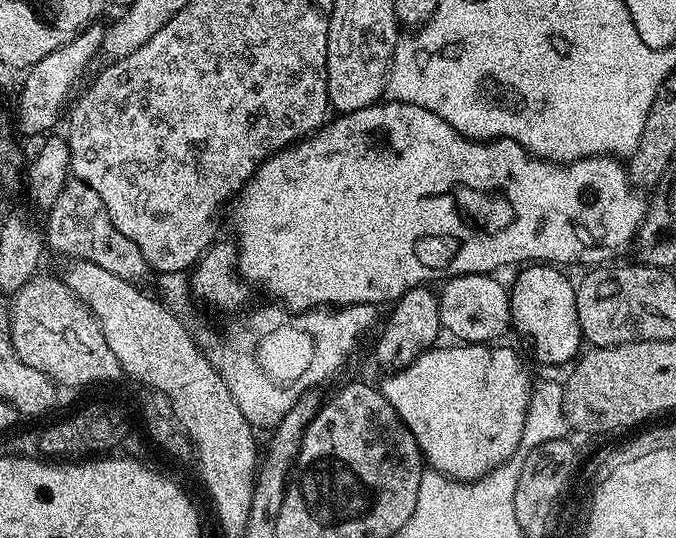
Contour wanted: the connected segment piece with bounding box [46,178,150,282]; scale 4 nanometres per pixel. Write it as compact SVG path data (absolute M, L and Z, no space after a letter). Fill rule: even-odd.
M75 178L68 179L62 186L62 194L58 194L54 206L47 209L46 216L48 216L46 244L58 255L68 256L67 258L72 260L92 262L94 266L102 266L102 270L110 270L110 274L118 274L118 278L123 280L140 282L144 275L149 275L148 263L146 258L142 258L142 252L138 250L138 246L134 246L134 242L130 242L130 238L126 238L126 234L122 234L118 226L114 226L114 222L110 222L110 214L106 214L106 206L102 206L102 198L98 198L98 194L94 194L94 190L86 186L86 182Z

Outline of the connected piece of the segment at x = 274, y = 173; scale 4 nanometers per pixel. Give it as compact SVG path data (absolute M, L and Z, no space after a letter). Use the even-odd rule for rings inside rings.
M388 100L388 101L387 101L387 102L377 102L377 103L375 103L375 104L371 104L371 105L370 105L370 106L366 106L366 107L365 107L365 108L363 108L363 109L362 109L362 110L354 110L354 111L353 111L353 112L346 112L346 113L343 113L343 114L340 114L340 115L337 115L337 116L336 116L336 117L335 117L335 118L332 118L332 119L329 119L329 120L328 120L328 121L327 121L327 123L325 123L325 125L324 125L324 127L323 127L323 128L318 128L318 129L316 129L316 131L315 131L315 132L313 132L313 133L312 133L312 135L311 135L311 136L305 136L305 137L304 137L304 139L302 139L302 140L298 140L298 141L296 141L296 143L294 143L294 144L292 144L292 145L290 145L290 146L289 146L289 148L284 148L284 149L283 149L283 150L281 150L281 151L280 151L280 152L276 152L276 153L275 153L275 154L274 154L274 155L273 155L273 156L272 156L272 157L271 157L271 158L270 158L270 159L268 159L268 160L264 160L264 161L263 161L263 162L262 162L262 163L261 163L261 164L260 164L260 165L259 165L259 166L257 166L257 168L256 168L256 173L254 173L254 174L253 174L253 175L252 175L252 177L250 177L250 178L249 178L249 180L248 180L248 181L247 181L247 182L246 182L246 183L244 183L244 187L243 187L243 188L241 188L241 189L240 189L240 191L239 191L239 193L238 193L238 199L237 199L237 200L236 200L236 201L235 201L235 203L233 203L233 204L232 204L232 205L231 205L231 208L232 208L232 207L233 207L233 208L232 208L232 224L233 224L233 226L234 226L234 227L236 227L236 236L235 236L235 235L234 235L234 240L235 240L235 243L236 243L236 244L237 244L237 245L238 245L238 271L239 271L239 273L240 273L240 275L241 275L241 276L243 276L243 277L244 277L244 279L245 279L245 281L247 281L247 283L248 283L248 284L249 284L249 285L252 285L252 286L255 286L255 284L257 284L257 286L258 286L258 287L260 287L260 288L265 288L265 290L266 290L266 291L268 291L268 292L269 292L269 294L270 294L270 295L272 295L272 296L273 296L273 298L274 298L274 299L276 299L276 300L273 300L273 301L276 301L276 302L282 302L282 304L283 304L283 307L285 307L285 308L287 308L287 309L289 309L289 310L291 310L291 311L294 311L294 312L307 312L307 311L308 311L308 309L309 309L309 308L316 308L316 307L319 307L319 306L343 306L343 305L345 305L345 304L372 304L372 303L373 303L373 300L374 300L374 298L372 298L372 296L388 296L388 295L390 295L390 296L389 296L389 297L391 297L391 296L392 296L392 295L393 295L393 294L399 294L399 293L401 293L401 292L405 292L405 290L407 290L407 289L408 289L408 288L419 288L419 287L421 287L421 285L423 285L423 284L424 284L424 283L425 283L425 282L432 282L432 281L428 281L428 280L432 280L432 279L434 279L434 278L435 278L435 276L436 276L436 272L448 272L448 273L444 273L444 274L447 274L447 275L448 275L448 276L449 276L449 277L453 277L453 276L467 276L467 275L469 275L469 274L492 274L492 273L495 273L495 272L496 272L496 271L497 271L497 270L496 270L496 269L495 269L495 268L500 268L500 267L502 267L502 266L503 266L503 264L516 264L516 265L515 265L515 266L520 266L520 265L523 265L523 264L524 264L524 263L525 263L525 262L547 262L547 263L549 263L549 264L551 264L551 265L553 265L553 266L565 266L565 265L564 265L564 264L588 264L588 265L584 265L584 266L600 266L600 265L603 265L603 264L604 264L604 263L605 263L605 262L608 262L608 261L611 261L611 260L608 260L608 259L610 259L610 258L611 258L611 256L616 256L616 255L618 255L618 254L619 254L619 252L624 252L624 251L626 251L626 250L627 250L627 248L628 248L628 251L629 251L629 249L631 249L631 248L632 248L632 247L633 247L633 244L634 244L634 241L635 241L635 238L636 238L636 232L637 232L637 231L638 231L638 229L640 229L640 224L641 224L641 223L642 223L642 221L644 221L644 214L645 214L645 211L646 211L646 200L645 200L645 197L643 197L643 198L642 198L642 197L640 197L640 195L642 195L642 192L641 192L641 189L640 189L640 188L639 188L639 187L637 187L637 185L635 185L635 184L633 184L633 183L632 183L632 178L631 178L631 176L629 176L629 174L628 174L628 169L627 169L627 167L625 167L625 165L624 165L624 164L623 164L623 163L621 163L621 161L620 161L620 160L619 160L619 159L617 159L617 157L614 157L614 156L587 156L587 157L586 157L586 158L582 158L582 159L581 159L581 160L570 160L570 161L567 161L567 162L557 162L557 161L555 161L555 160L542 160L542 159L540 159L540 157L538 157L538 156L534 156L534 155L531 155L531 154L530 154L530 153L529 153L529 152L528 152L528 151L527 151L527 150L526 150L526 149L525 149L525 148L523 148L523 147L522 147L522 146L521 146L521 144L519 144L519 143L518 143L518 142L514 142L514 141L513 141L513 140L486 140L486 141L483 141L483 140L468 140L468 139L467 139L467 138L465 138L465 137L464 137L464 136L463 136L463 134L461 134L461 132L459 132L459 131L458 131L458 130L454 130L454 126L450 126L450 125L449 125L449 124L447 124L447 123L446 123L446 122L442 122L442 118L438 118L438 114L430 114L430 110L422 110L422 106L414 106L414 105L413 105L413 104L404 104L404 103L402 103L402 102L401 102L401 101L400 101L400 100Z

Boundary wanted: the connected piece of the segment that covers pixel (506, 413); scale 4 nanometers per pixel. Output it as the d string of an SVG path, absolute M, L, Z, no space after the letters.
M460 342L453 345L452 352L429 348L408 368L389 371L378 387L414 434L425 465L452 480L471 482L520 452L534 379L512 348Z

